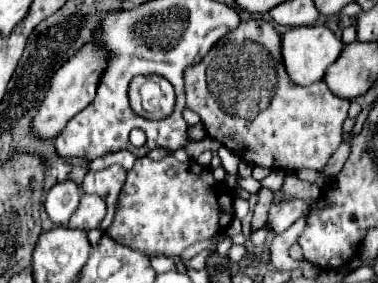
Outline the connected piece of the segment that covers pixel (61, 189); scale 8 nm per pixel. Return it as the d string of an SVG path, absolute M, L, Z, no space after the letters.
M67 179L53 185L45 197L45 211L55 223L65 223L75 213L81 199L81 189L75 181Z

